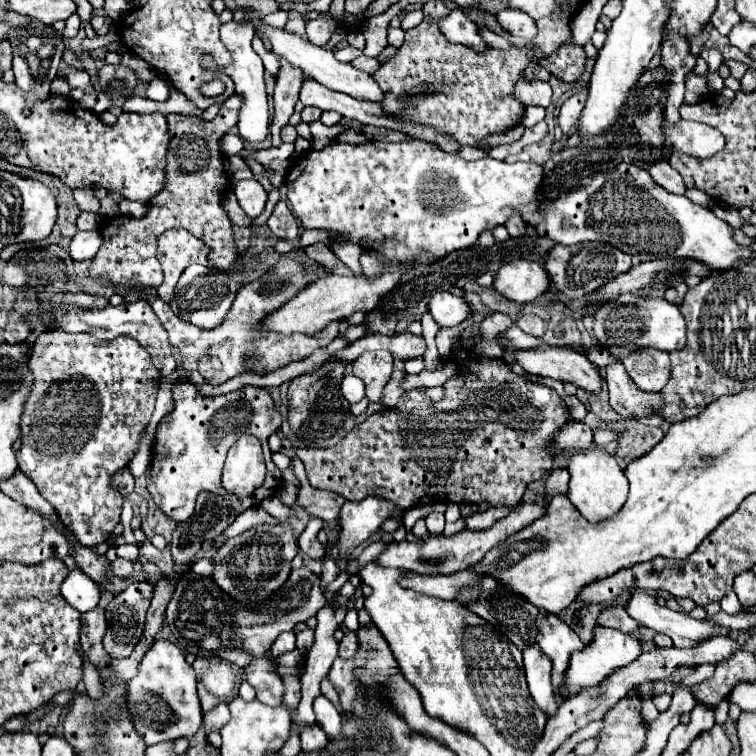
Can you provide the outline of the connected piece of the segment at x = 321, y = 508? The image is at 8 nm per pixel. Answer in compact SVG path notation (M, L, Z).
M295 457L293 471L299 481L299 507L303 507L307 513L321 517L323 521L335 521L339 517L339 509L345 503L345 499L331 491L317 491L309 485L303 463Z

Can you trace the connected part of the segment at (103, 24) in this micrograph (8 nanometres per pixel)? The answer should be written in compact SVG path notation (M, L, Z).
M93 15L91 17L91 27L97 35L105 35L109 31L109 25L111 25L111 19L107 19L103 15Z

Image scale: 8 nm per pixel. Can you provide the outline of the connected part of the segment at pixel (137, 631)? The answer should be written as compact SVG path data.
M147 581L131 583L117 593L105 607L107 633L103 639L105 651L115 657L129 657L139 643L145 627L145 615L151 605L153 585Z

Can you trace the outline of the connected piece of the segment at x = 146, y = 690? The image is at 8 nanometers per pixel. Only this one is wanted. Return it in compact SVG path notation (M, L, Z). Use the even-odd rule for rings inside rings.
M155 641L155 645L147 651L145 659L139 665L139 673L129 681L127 703L135 729L147 745L191 737L199 731L203 721L195 671L185 661L183 651L171 641Z

